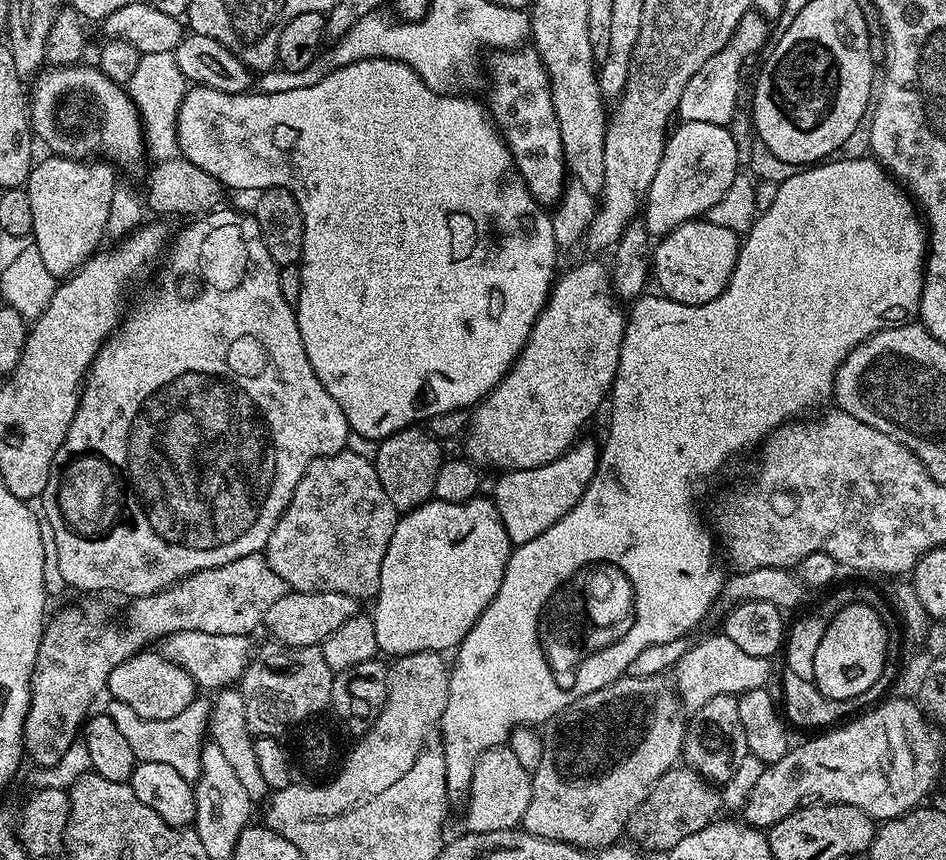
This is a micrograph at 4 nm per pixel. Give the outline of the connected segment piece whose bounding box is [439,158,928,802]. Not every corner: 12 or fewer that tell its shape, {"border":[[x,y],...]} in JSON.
{"border":[[876,159],[779,181],[718,298],[631,301],[590,486],[450,668],[472,756],[672,644],[704,480],[917,319]]}

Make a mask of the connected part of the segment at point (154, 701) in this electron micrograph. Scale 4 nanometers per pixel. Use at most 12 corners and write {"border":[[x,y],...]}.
{"border":[[156,650],[110,670],[106,692],[138,718],[174,718],[196,683]]}

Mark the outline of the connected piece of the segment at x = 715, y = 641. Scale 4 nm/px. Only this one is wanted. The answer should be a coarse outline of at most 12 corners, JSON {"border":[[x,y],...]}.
{"border":[[723,634],[677,662],[685,713],[769,682],[769,658]]}

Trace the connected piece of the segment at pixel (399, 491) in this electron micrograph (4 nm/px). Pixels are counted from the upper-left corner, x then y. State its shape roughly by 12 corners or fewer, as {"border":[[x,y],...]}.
{"border":[[424,426],[377,443],[378,482],[397,513],[433,499],[446,459]]}

